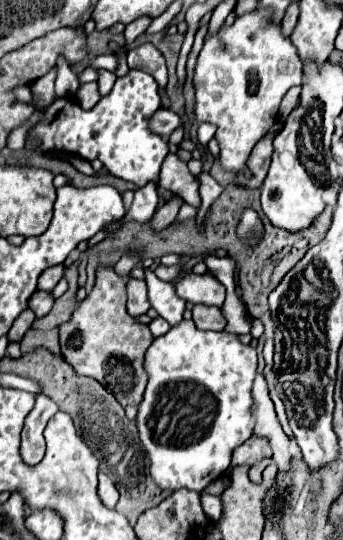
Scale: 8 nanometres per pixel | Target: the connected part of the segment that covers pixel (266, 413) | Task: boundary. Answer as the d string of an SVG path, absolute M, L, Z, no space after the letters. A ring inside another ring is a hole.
M256 374L256 378L254 378L252 400L254 400L252 416L256 422L254 434L260 438L268 438L270 448L272 448L272 460L278 464L278 470L288 470L290 438L284 434L284 430L276 418L276 410L274 410L272 398L270 398L268 382L262 374Z

